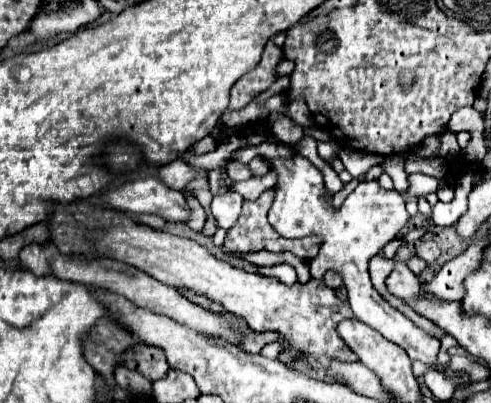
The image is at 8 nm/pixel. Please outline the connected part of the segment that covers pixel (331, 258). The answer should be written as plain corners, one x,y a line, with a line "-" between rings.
291,157
291,159
269,159
271,171
277,173
275,183
275,201
269,209
269,223
275,231
283,237
309,237
319,235
323,239
317,257
309,263
311,277
321,279
325,271
337,271
343,279
343,285
349,293
349,307
355,319
363,319
363,323
375,327
385,339
397,343
401,349
407,351
411,359
419,359
429,365
437,365
439,371
447,375
461,373
459,387
471,383
469,375
463,371
453,371
449,365
437,363
439,341
427,335
423,329
415,327
409,317
401,311
391,307
371,285
367,263
373,255
377,255
389,241
397,237
397,233
407,223
405,211
405,197
397,189
383,189
377,181
360,182
356,189
345,199
339,209
333,207
333,195
327,191
325,183
323,189
313,189
313,185
321,185
321,177
313,177
313,163
305,157

